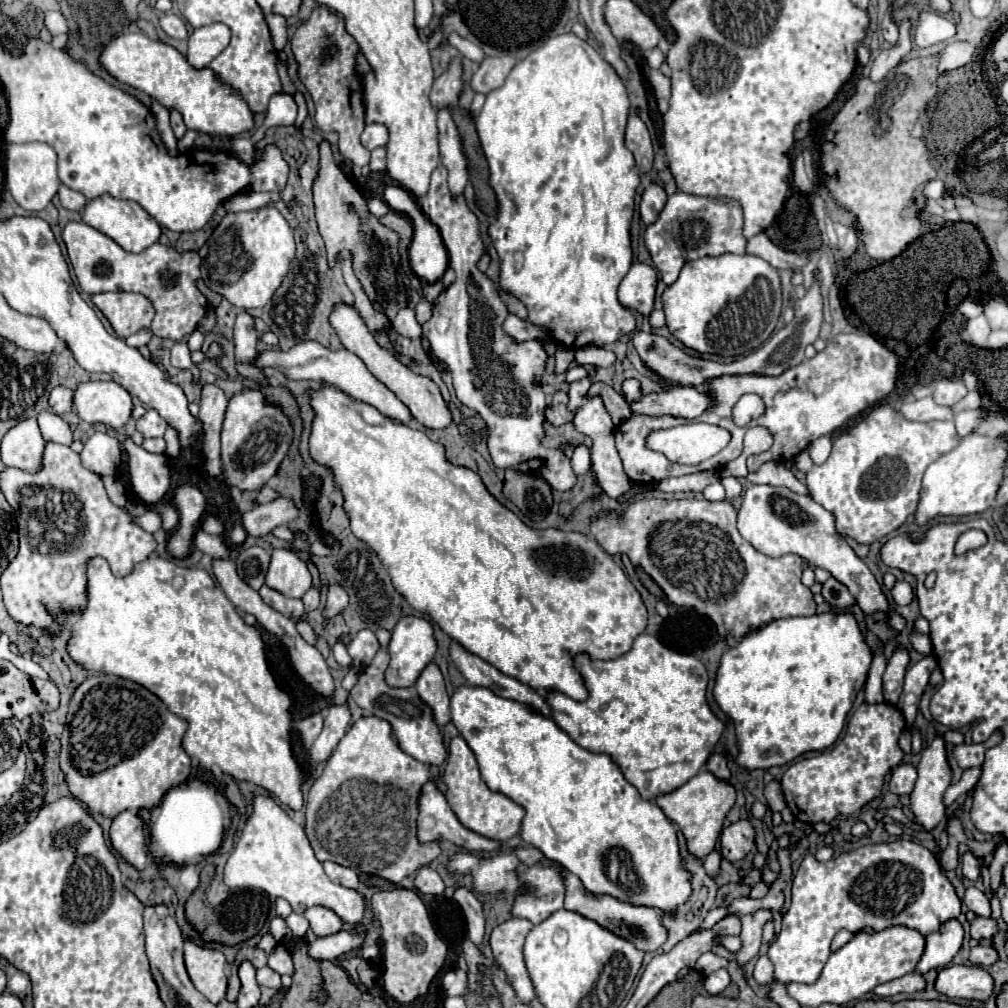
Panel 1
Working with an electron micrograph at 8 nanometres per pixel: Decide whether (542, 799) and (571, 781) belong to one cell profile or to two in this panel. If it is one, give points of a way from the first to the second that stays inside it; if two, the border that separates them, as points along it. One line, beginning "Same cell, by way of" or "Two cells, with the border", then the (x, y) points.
Same cell, by way of (555, 791)

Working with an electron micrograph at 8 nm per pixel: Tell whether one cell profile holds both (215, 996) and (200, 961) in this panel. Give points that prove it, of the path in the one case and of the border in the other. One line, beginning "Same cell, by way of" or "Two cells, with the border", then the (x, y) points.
Same cell, by way of (211, 976)

